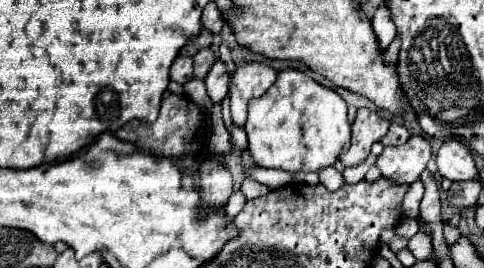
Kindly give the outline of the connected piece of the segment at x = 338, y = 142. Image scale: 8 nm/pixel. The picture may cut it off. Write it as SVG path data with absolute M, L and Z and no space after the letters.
M296 68L278 72L274 86L264 96L250 100L244 128L250 154L258 166L286 172L318 172L332 166L340 150L350 142L344 98Z

